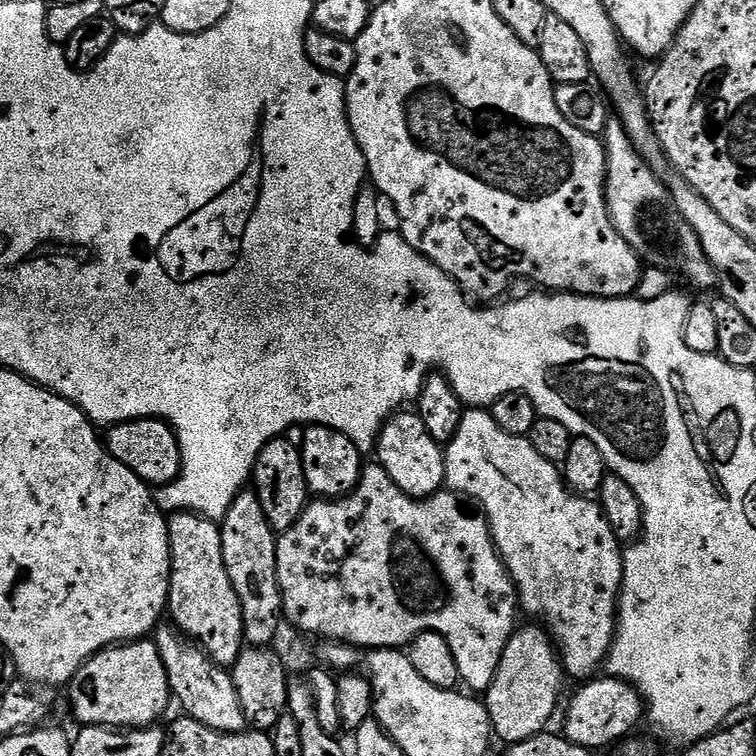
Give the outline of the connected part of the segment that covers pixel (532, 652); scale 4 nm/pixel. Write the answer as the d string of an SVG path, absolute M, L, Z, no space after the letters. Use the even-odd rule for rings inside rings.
M521 627L513 631L506 642L506 650L502 650L494 682L486 693L486 707L493 733L499 739L501 736L505 745L522 742L545 731L551 725L548 723L556 712L560 687L566 681L566 673L556 645L543 627L535 627Z

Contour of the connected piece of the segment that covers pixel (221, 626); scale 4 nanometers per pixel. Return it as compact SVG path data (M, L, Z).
M179 511L168 520L172 547L172 577L168 591L167 615L187 639L204 649L220 668L231 669L246 647L242 602L230 582L222 554L221 525L192 512Z

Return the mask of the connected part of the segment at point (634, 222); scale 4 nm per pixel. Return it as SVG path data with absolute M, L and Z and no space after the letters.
M609 119L608 129L604 132L602 143L604 152L608 156L608 182L604 186L604 196L608 199L608 213L612 215L618 234L626 238L626 242L635 250L645 265L671 272L676 278L685 276L692 288L712 288L715 284L717 287L716 267L712 265L710 258L706 258L706 250L702 248L702 242L698 240L698 234L694 234L686 218L682 218L669 185L663 184L658 173L641 159L638 150L630 142L625 128L620 125L619 119Z

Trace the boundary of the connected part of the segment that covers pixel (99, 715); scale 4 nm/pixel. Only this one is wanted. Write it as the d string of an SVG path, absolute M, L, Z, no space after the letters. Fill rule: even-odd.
M145 638L104 648L87 660L70 681L72 710L79 722L93 728L131 730L151 728L173 699L168 671L160 657L155 639Z

